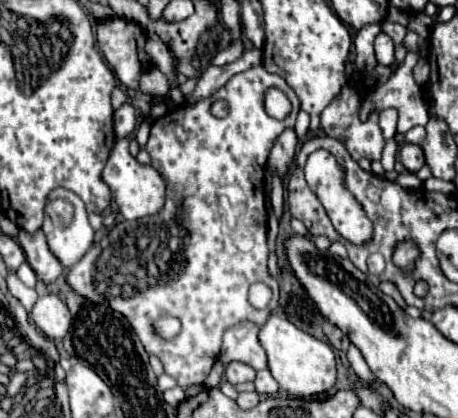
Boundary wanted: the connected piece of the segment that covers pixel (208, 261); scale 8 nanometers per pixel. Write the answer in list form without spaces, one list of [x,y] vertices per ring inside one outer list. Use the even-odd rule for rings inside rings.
[[[250,67],[240,75],[234,75],[218,93],[196,103],[196,105],[178,105],[168,111],[168,117],[158,117],[150,129],[150,139],[146,145],[148,155],[152,157],[152,167],[166,181],[166,205],[164,209],[148,217],[148,221],[124,223],[114,231],[122,231],[120,239],[110,237],[108,243],[94,243],[92,249],[66,271],[68,287],[80,297],[106,303],[114,311],[124,313],[142,341],[148,355],[156,355],[164,371],[176,379],[182,389],[190,389],[194,385],[204,385],[214,361],[220,355],[222,335],[228,327],[252,321],[262,325],[270,311],[278,305],[278,281],[268,271],[268,213],[266,213],[266,191],[264,191],[264,167],[268,155],[280,137],[280,131],[294,127],[296,115],[300,111],[300,101],[296,93],[280,75],[272,75],[264,71],[264,67]],[[268,87],[280,87],[288,99],[292,101],[292,113],[284,121],[272,119],[264,111],[264,91]],[[224,99],[228,103],[228,115],[218,119],[210,113],[214,101]],[[256,281],[266,283],[272,289],[272,301],[266,309],[254,309],[248,301],[248,287]],[[162,317],[178,317],[182,321],[182,329],[174,339],[162,339],[154,323]]]

